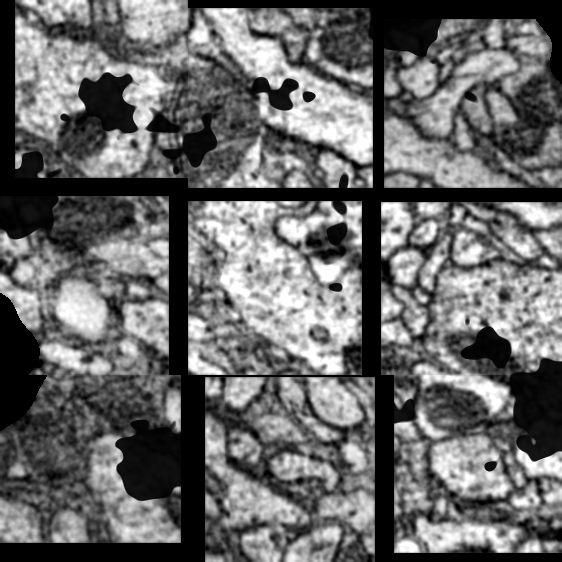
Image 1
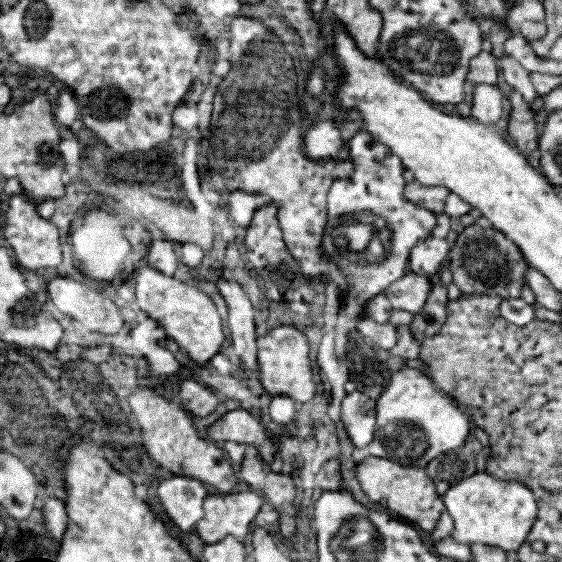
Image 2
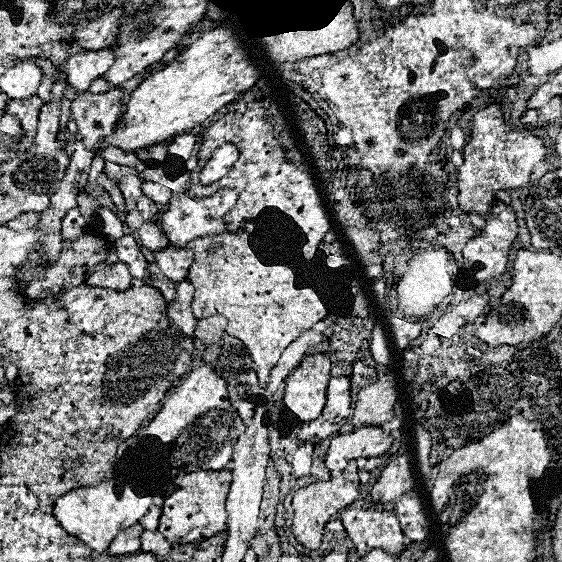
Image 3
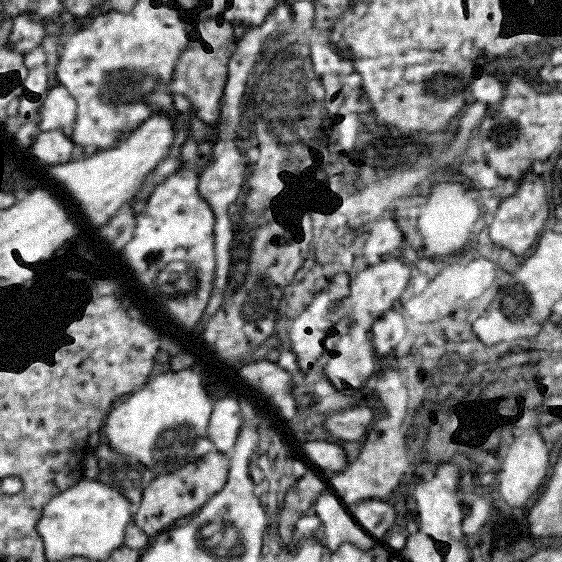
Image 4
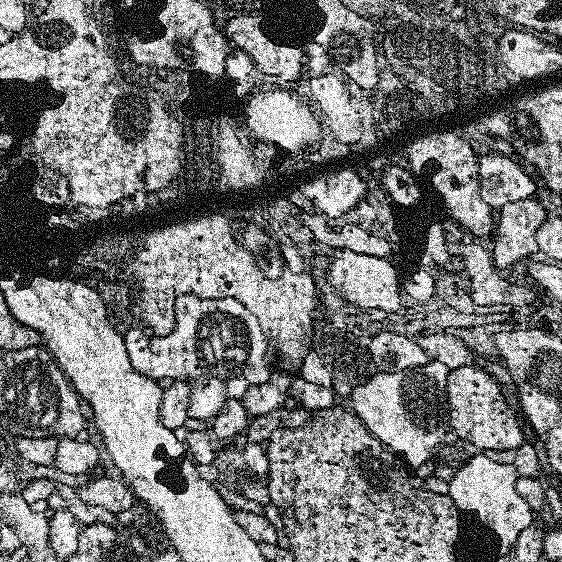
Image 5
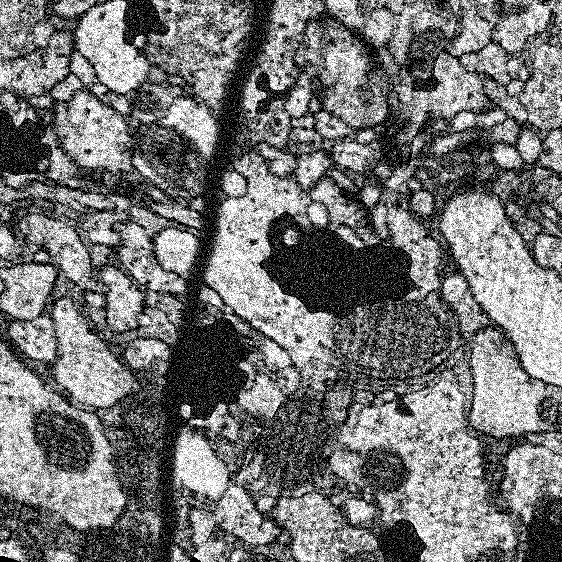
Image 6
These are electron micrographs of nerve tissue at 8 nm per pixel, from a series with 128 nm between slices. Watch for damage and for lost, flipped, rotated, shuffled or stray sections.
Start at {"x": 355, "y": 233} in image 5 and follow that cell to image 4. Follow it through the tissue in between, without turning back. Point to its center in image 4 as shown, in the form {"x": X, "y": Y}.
{"x": 335, "y": 301}

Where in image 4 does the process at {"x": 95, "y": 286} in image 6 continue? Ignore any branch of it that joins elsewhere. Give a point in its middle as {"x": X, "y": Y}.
{"x": 299, "y": 500}

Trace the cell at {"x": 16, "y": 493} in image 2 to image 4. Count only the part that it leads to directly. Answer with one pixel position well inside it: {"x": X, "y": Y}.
{"x": 525, "y": 467}

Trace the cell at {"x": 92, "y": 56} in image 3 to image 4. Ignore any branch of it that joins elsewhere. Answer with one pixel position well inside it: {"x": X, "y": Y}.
{"x": 54, "y": 148}

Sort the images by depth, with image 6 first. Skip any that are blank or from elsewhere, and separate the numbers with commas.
6, 3, 1, 5, 2, 4

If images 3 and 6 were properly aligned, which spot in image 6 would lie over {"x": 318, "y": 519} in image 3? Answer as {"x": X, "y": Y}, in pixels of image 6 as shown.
{"x": 55, "y": 241}

